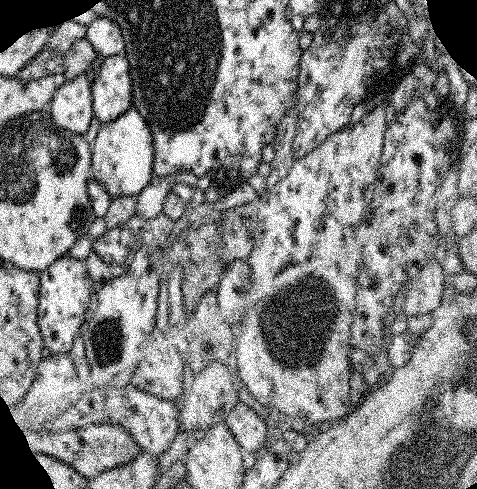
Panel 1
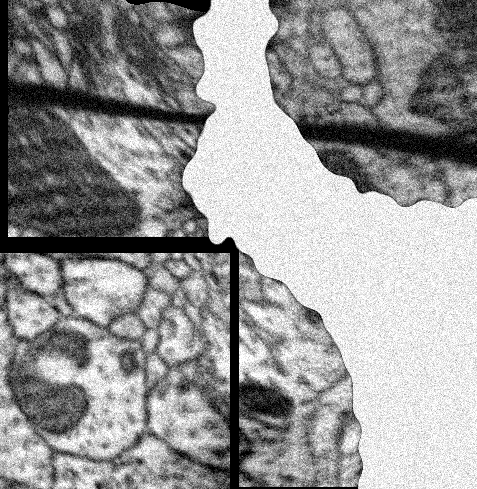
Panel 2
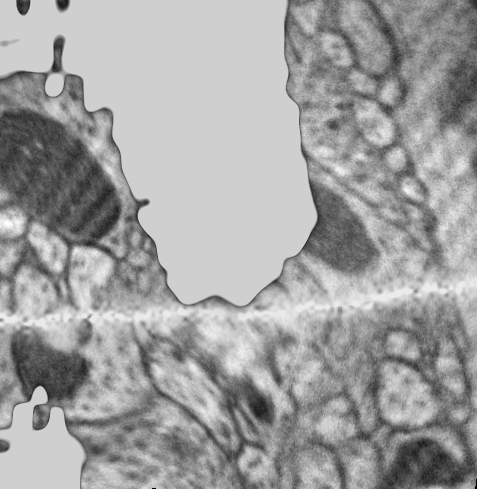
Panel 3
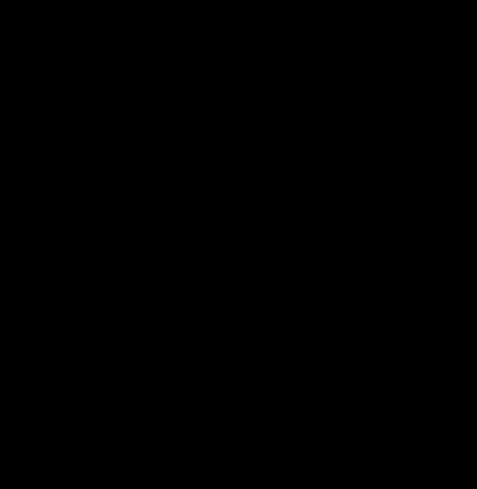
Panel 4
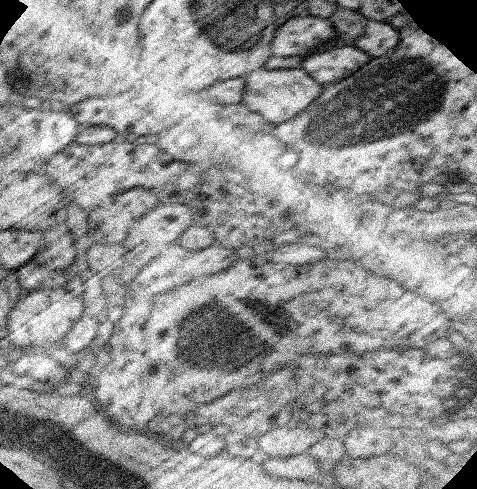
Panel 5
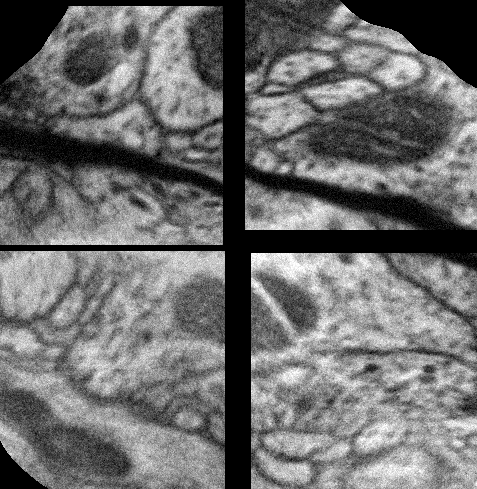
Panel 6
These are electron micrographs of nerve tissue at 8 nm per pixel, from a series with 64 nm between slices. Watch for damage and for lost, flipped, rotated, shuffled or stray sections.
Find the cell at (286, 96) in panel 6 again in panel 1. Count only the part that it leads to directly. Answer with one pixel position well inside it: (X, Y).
(123, 156)

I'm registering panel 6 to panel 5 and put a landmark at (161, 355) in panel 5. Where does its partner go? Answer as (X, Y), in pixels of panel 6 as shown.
(154, 320)

